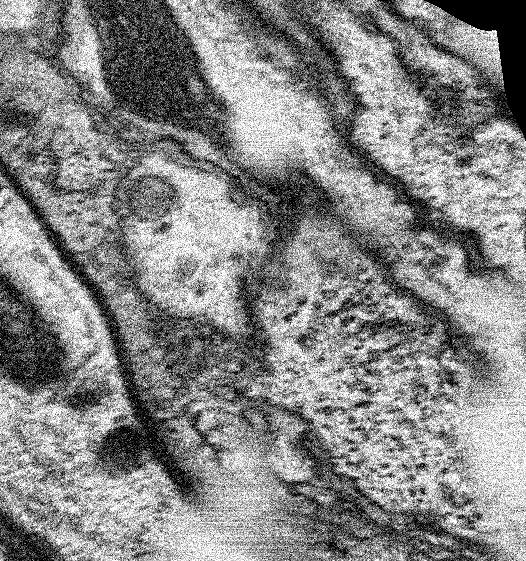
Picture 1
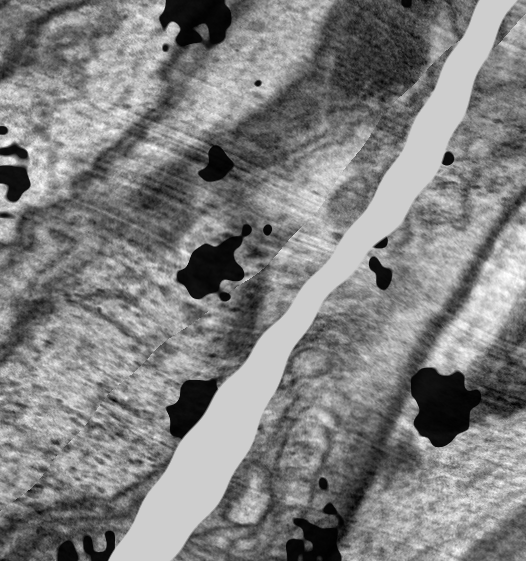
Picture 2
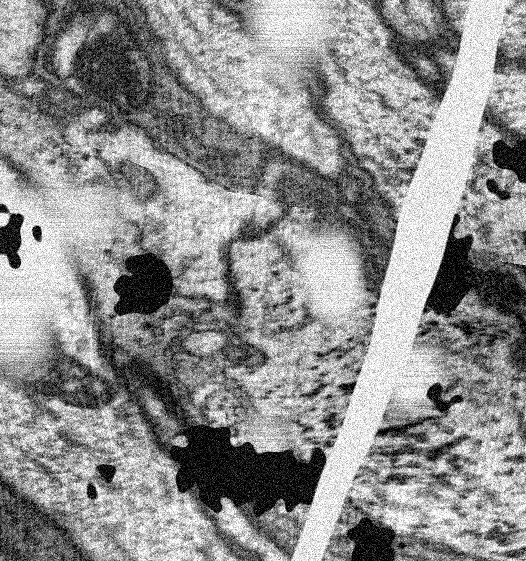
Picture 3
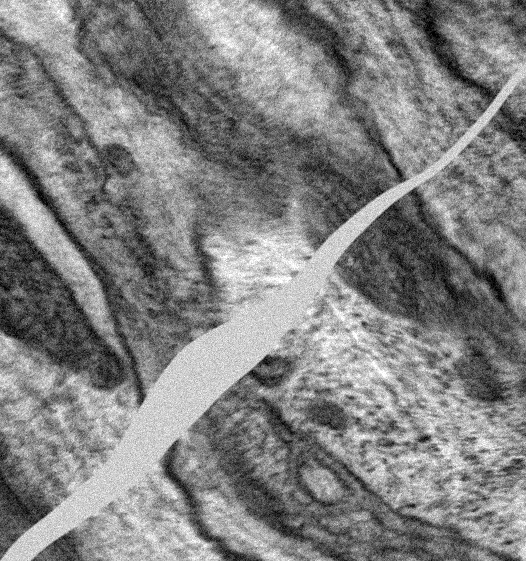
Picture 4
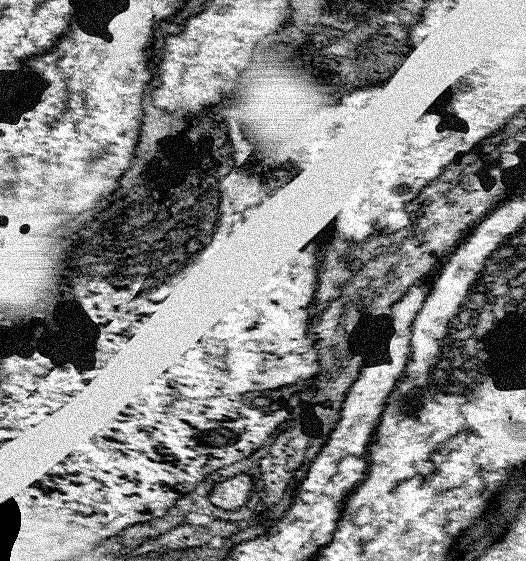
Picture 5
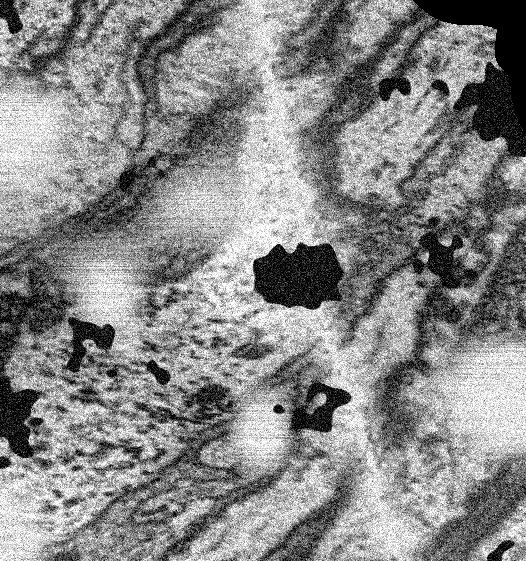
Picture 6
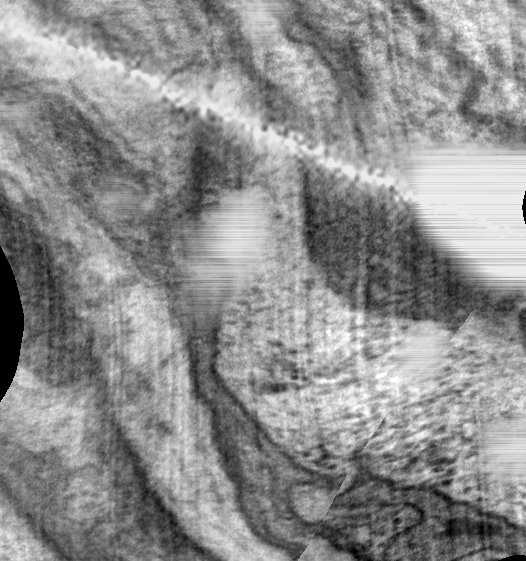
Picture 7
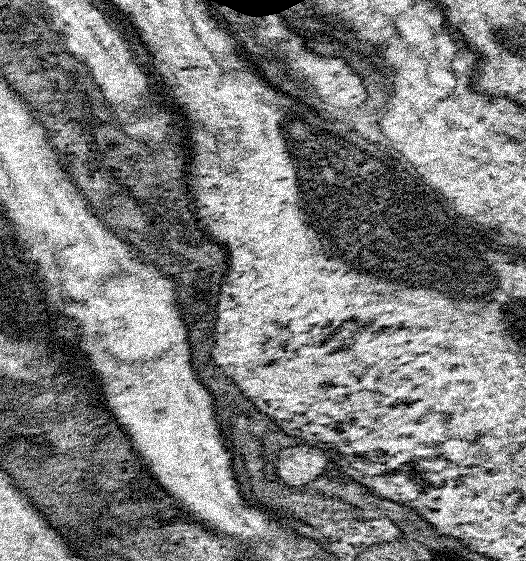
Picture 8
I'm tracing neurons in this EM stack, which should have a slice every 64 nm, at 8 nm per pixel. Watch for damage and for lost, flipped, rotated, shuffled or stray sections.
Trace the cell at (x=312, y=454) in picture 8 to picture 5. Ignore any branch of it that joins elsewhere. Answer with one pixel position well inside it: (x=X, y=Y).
(x=231, y=494)

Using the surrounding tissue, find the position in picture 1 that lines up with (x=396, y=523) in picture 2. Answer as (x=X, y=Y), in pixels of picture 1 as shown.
(x=126, y=501)

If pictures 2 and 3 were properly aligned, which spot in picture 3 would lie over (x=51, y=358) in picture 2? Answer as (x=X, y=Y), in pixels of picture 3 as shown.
(x=508, y=415)

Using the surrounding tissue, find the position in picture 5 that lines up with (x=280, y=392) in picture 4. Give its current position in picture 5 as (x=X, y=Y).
(x=265, y=418)

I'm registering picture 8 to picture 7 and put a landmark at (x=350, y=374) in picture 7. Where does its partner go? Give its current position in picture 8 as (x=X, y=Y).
(x=339, y=343)

